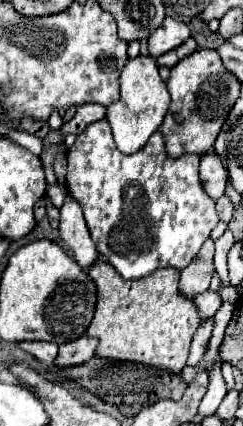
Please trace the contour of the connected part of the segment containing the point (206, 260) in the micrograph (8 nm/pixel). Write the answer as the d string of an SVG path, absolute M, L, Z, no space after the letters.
M205 240L203 248L199 250L199 256L181 270L181 280L179 280L179 292L193 300L197 294L203 294L209 288L209 282L215 274L213 266L213 240Z

